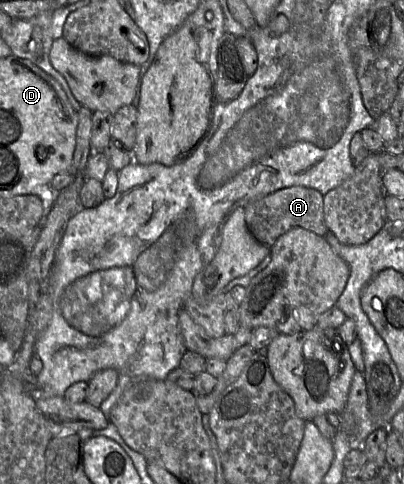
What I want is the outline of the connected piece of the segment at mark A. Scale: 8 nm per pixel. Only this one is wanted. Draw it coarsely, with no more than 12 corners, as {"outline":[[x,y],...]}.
{"outline":[[283,188],[244,209],[248,230],[270,248],[303,228],[328,232],[323,195]]}

